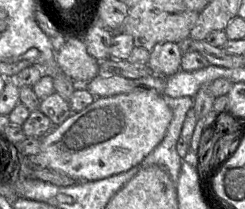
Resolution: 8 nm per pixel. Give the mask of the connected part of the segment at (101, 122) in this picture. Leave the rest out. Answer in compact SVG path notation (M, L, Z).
M135 91L96 98L85 109L54 126L41 140L40 151L34 157L24 157L36 164L62 172L77 182L97 181L125 172L138 165L163 140L172 120L172 111L163 94L155 91Z

